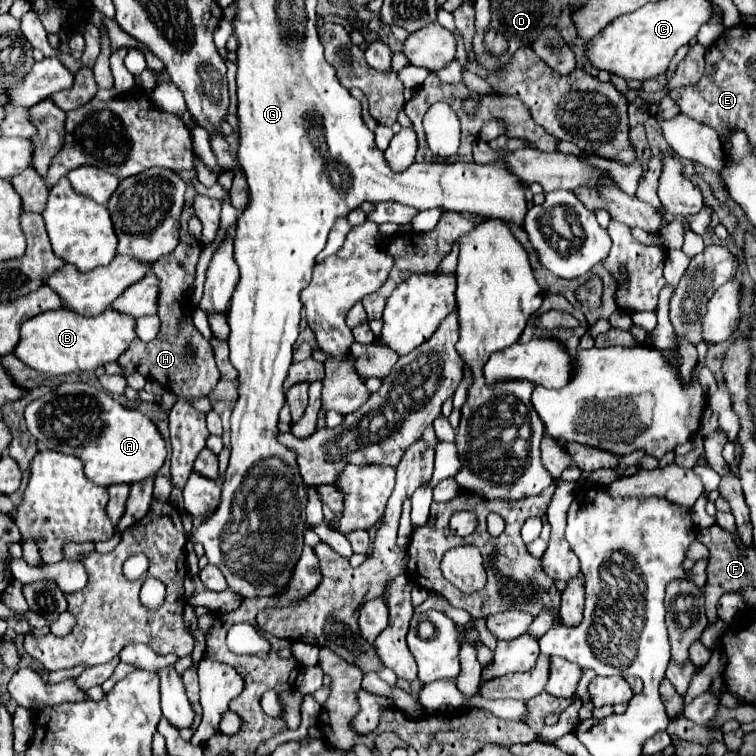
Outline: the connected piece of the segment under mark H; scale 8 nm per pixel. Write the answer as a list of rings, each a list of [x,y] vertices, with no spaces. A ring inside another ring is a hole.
[[[185,208],[185,212],[181,214],[181,228],[179,228],[179,234],[181,234],[181,240],[177,244],[177,248],[173,250],[173,254],[161,258],[161,262],[155,262],[153,264],[153,272],[155,276],[159,278],[159,298],[157,298],[157,316],[161,318],[161,330],[159,330],[159,336],[147,344],[129,344],[129,348],[121,354],[119,358],[119,364],[125,368],[125,374],[123,376],[129,376],[131,372],[139,372],[143,374],[145,378],[151,378],[151,380],[157,380],[161,386],[169,388],[173,386],[173,390],[177,392],[179,398],[199,398],[199,396],[209,396],[211,390],[217,386],[219,382],[219,370],[215,366],[215,360],[213,360],[213,348],[211,344],[201,336],[201,332],[193,326],[193,320],[191,320],[191,306],[187,302],[187,290],[189,286],[193,284],[195,280],[195,268],[197,268],[197,260],[199,260],[199,240],[191,238],[189,232],[187,232],[187,220],[189,216],[193,216],[193,210],[191,208]],[[187,348],[191,348],[191,354],[193,354],[193,364],[187,362]]]

